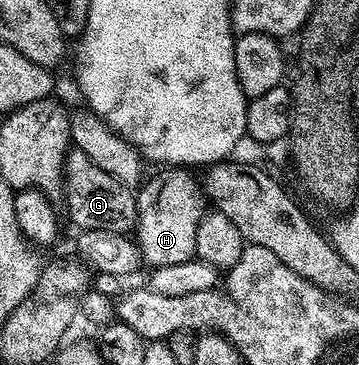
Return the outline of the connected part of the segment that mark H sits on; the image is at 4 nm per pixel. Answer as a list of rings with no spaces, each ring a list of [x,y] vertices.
[[[171,170],[175,171],[163,171],[152,179],[150,176],[137,191],[137,222],[133,235],[142,262],[153,269],[181,264],[196,256],[197,225],[205,214],[205,195],[200,186],[193,185],[186,170]]]

